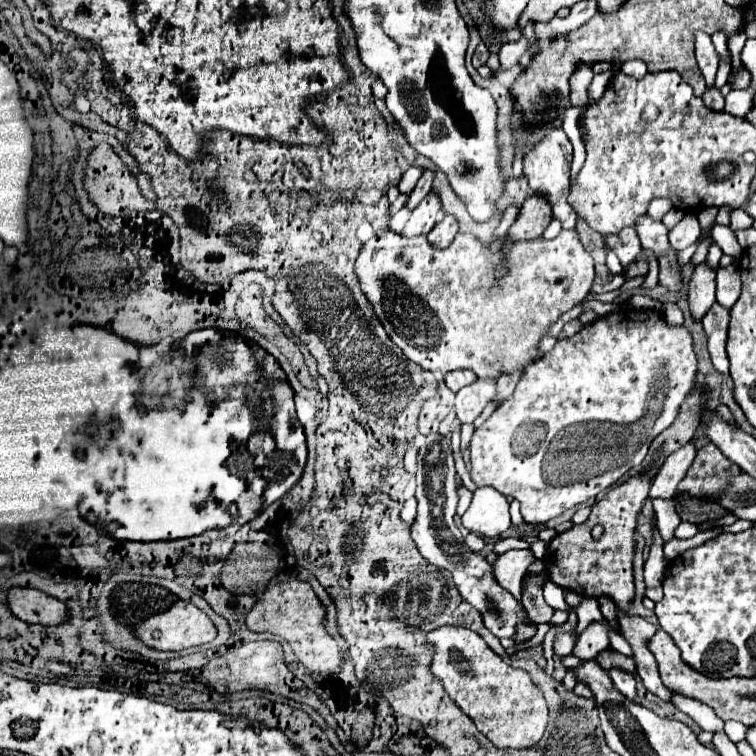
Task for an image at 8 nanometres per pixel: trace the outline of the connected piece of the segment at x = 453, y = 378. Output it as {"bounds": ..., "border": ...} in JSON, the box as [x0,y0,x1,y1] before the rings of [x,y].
{"bounds":[446,370,476,392],"border":[[[454,370],[454,372],[448,372],[446,374],[446,386],[452,392],[458,392],[462,386],[472,384],[474,380],[476,380],[476,374],[470,372],[470,370]]]}

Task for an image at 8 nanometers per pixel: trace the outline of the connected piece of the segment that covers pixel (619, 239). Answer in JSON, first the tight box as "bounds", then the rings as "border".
{"bounds":[604,228,642,268],"border":[[[626,228],[626,230],[620,230],[618,234],[608,234],[604,238],[606,246],[618,256],[620,264],[626,268],[630,262],[634,262],[640,252],[642,252],[642,246],[638,242],[638,234],[634,232],[634,228]]]}

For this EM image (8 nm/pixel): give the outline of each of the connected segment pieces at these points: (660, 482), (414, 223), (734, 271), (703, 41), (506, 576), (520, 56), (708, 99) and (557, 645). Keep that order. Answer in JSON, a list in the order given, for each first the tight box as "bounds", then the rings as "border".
[{"bounds":[650,442,696,500],"border":[[[692,442],[684,444],[678,452],[670,454],[666,458],[666,462],[662,464],[662,468],[658,470],[658,474],[654,476],[654,482],[650,488],[650,498],[662,498],[662,500],[674,498],[678,482],[686,476],[686,470],[690,468],[694,456],[696,456],[696,450],[694,450]]]},{"bounds":[400,192,440,236],"border":[[[432,192],[428,194],[412,212],[410,220],[406,222],[404,230],[400,232],[402,236],[418,236],[418,234],[428,234],[434,224],[436,224],[436,218],[438,218],[438,212],[440,212],[440,200],[438,196]]]},{"bounds":[716,264,740,308],"border":[[[730,264],[728,268],[718,268],[716,294],[718,294],[718,302],[722,306],[726,306],[726,308],[734,306],[734,302],[740,296],[740,270],[736,264]]]},{"bounds":[696,31,718,88],"border":[[[702,31],[696,32],[696,60],[702,70],[702,76],[706,78],[706,86],[710,88],[716,78],[718,52],[714,50],[711,37]]]},{"bounds":[492,550,534,602],"border":[[[508,550],[498,556],[498,560],[492,564],[494,578],[498,578],[498,584],[504,590],[510,590],[518,602],[522,600],[522,576],[526,568],[534,562],[530,550]]]},{"bounds":[493,38,530,76],"border":[[[521,38],[517,42],[504,44],[498,52],[500,67],[493,71],[494,76],[499,75],[505,70],[511,69],[520,63],[527,56],[527,49],[530,42],[527,38]]]},{"bounds":[704,88,724,110],"border":[[[710,88],[704,92],[704,104],[710,108],[710,110],[724,110],[724,96],[720,94],[720,90],[716,88]]]},{"bounds":[554,628,576,656],"border":[[[576,628],[566,630],[566,632],[558,632],[554,638],[554,654],[568,656],[568,654],[572,654],[574,644],[576,644]]]}]

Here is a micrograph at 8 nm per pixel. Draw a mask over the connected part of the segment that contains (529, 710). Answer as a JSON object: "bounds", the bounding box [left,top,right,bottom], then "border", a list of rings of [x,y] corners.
{"bounds":[428,626,548,748],"border":[[[442,626],[428,634],[428,644],[434,648],[430,672],[442,682],[450,700],[474,720],[480,734],[484,734],[498,748],[530,748],[536,746],[548,726],[548,706],[524,670],[508,666],[488,644],[472,630],[462,626]]]}

